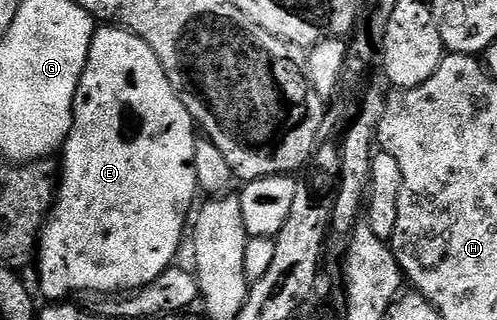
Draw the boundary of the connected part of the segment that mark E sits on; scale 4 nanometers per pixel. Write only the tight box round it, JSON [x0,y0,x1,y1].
[38,26,198,302]

